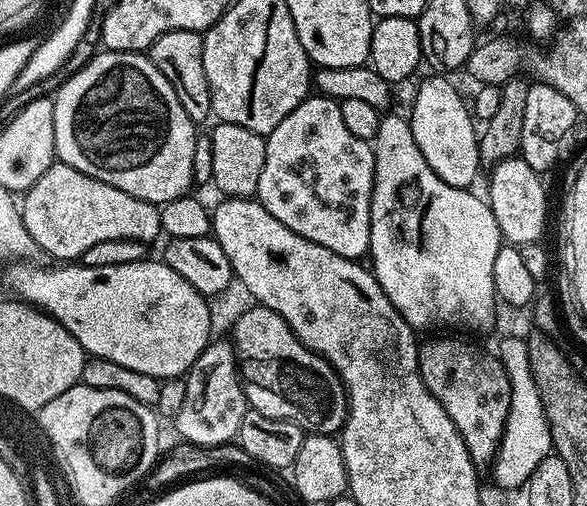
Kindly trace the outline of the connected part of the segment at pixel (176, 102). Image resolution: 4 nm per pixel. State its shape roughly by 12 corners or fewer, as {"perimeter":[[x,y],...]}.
{"perimeter":[[140,52],[53,93],[54,154],[159,206],[191,191],[195,121]]}

